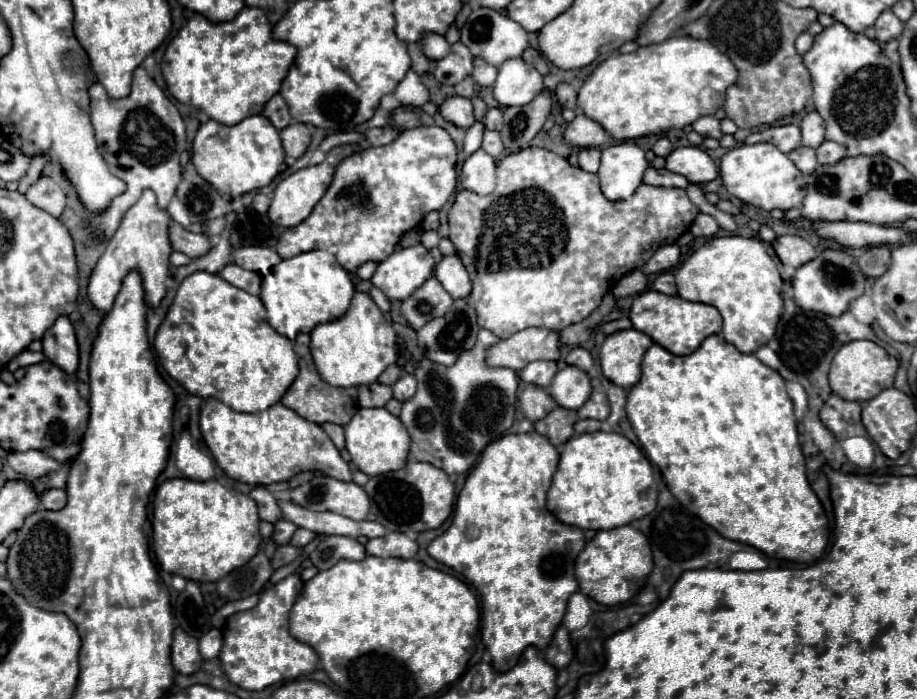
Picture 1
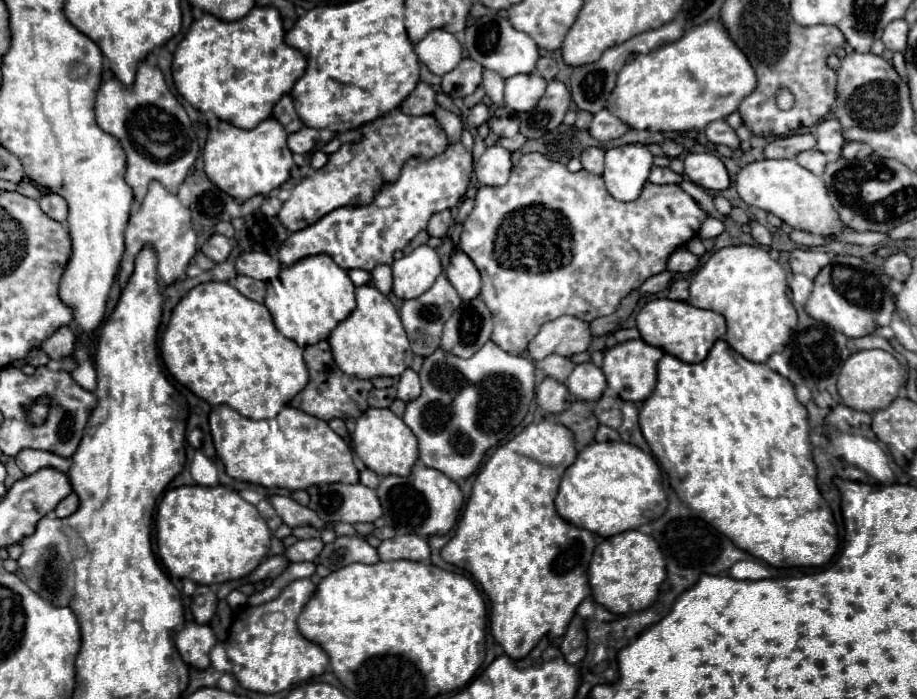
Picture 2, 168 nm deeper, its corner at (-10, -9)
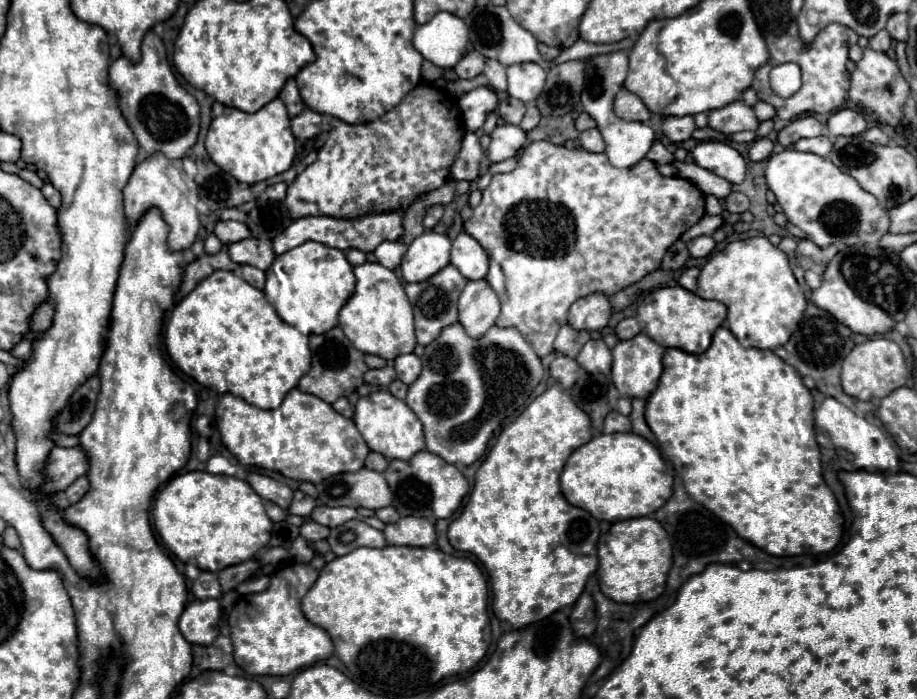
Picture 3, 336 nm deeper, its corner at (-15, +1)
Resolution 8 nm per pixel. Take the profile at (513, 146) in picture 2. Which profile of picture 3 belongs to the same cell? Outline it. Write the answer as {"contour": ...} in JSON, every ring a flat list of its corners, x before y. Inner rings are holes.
{"contour":[[528,105,528,111,526,111,520,127,522,127,524,131,530,131,530,129,534,129,534,127,538,125,538,121,540,121,540,111,536,109,536,105]]}

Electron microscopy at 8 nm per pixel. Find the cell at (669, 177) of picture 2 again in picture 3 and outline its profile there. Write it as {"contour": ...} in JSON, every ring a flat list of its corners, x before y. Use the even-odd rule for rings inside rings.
{"contour":[[654,141,652,149,648,151,646,157,648,157,650,161,654,161,654,163,672,163,672,161,674,161,674,155,672,155,660,141]]}

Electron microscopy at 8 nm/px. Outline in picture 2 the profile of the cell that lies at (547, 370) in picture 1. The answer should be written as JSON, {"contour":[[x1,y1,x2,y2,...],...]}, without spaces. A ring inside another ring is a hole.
{"contour":[[549,355,547,359,543,359,541,369,545,371,545,375,551,375,553,379,559,379,559,383,565,383,567,375,573,371,573,363,571,359,561,355]]}

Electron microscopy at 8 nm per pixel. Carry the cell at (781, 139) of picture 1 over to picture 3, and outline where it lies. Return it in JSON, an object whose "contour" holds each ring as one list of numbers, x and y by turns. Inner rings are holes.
{"contour":[[808,115,808,117,798,117,792,123,788,123,778,133,778,141,780,141,780,145,788,147,788,145,794,145,798,139,818,137,818,135,824,135,824,127,820,125,820,121,816,117]]}

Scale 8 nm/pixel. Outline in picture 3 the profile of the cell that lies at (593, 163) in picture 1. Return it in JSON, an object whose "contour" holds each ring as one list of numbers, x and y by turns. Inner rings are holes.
{"contour":[[586,129,586,131,582,131,578,141,580,141,580,145,586,151,592,151,592,153,602,153,604,151,604,139,602,139,598,129]]}

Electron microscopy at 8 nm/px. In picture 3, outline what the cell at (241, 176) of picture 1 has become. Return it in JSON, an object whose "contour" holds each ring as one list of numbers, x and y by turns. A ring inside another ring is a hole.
{"contour":[[274,99,256,113,244,113,234,107,226,107,224,113,210,123,206,151,220,169,236,177,236,181,248,185,290,169,296,157,296,139,290,131,290,117,284,103,280,99]]}

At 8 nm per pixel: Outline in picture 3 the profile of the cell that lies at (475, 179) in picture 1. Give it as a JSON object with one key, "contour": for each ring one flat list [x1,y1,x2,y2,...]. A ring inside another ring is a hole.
{"contour":[[498,125,492,131,492,143,488,147,488,157,492,163,516,157,520,147,526,143,526,133,518,125]]}

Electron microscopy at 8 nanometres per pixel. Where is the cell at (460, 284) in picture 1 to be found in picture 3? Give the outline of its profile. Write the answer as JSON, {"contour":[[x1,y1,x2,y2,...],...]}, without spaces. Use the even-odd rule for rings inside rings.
{"contour":[[464,231,452,241,450,263,470,281,484,279,488,273,488,255,484,253,482,245]]}

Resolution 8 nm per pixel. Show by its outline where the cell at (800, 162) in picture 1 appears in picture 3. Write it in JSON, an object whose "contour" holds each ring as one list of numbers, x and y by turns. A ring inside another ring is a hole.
{"contour":[[826,135,820,137,812,137,812,139,800,139,794,143,796,151,808,151,808,153,816,153,816,155,828,155,832,151,832,139]]}

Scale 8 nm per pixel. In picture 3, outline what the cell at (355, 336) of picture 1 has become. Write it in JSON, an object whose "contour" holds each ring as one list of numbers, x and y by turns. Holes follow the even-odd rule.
{"contour":[[368,261,364,265,356,265,354,275,356,289,346,305,340,309,340,327,344,335,362,353,372,353,386,361,396,359,402,353,412,353,416,345,412,305,404,293,404,285,398,275,380,263]]}

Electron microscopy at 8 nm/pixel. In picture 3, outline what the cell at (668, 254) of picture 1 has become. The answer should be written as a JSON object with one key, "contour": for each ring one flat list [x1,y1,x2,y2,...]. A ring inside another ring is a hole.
{"contour":[[702,235,702,237,696,237,688,243,688,251,692,257,706,257,710,255,710,251,716,247,716,241,708,235]]}

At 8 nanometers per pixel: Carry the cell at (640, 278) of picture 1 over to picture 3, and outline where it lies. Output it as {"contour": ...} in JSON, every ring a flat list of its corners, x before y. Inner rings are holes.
{"contour":[[676,241,676,243,668,249,668,253,666,253,666,257,664,257,664,261,662,261,662,269,666,269,666,271,682,269,684,263,688,261,688,257,690,257,690,253,688,253,688,249,686,249,686,243,684,243,684,241]]}

